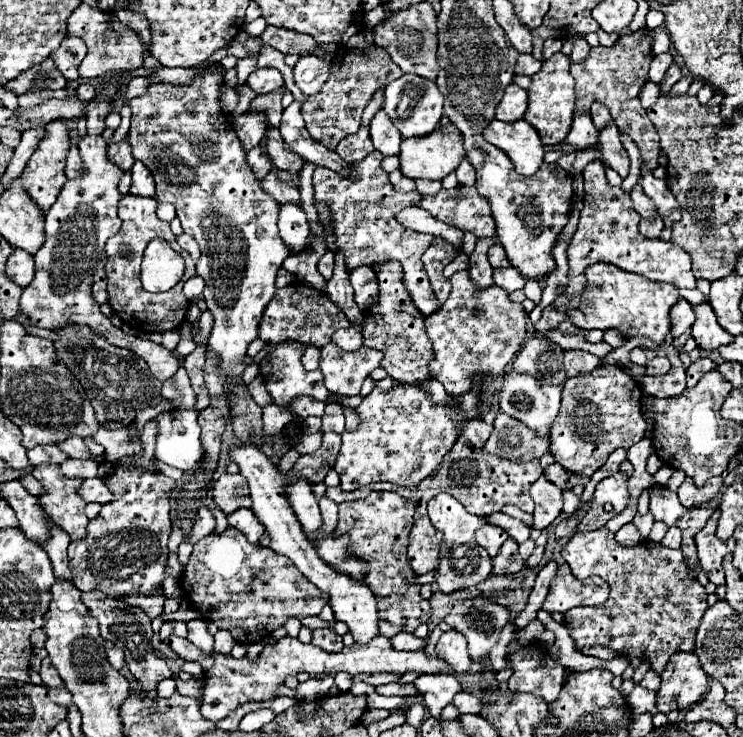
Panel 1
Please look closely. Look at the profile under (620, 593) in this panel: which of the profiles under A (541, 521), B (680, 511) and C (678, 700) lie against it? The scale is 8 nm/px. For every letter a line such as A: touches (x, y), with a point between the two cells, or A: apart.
A: apart
B: touches (687, 565)
C: touches (672, 654)

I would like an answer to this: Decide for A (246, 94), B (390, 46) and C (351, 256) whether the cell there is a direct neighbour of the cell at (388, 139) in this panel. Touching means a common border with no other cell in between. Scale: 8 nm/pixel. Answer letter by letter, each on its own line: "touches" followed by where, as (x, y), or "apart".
A: apart
B: apart
C: touches (380, 152)

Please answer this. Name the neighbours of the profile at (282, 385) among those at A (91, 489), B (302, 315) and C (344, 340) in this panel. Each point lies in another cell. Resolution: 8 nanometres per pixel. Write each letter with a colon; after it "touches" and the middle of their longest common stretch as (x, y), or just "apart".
A: apart
B: touches (291, 339)
C: apart

